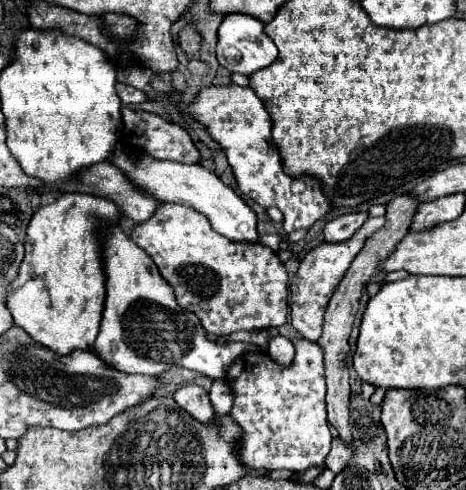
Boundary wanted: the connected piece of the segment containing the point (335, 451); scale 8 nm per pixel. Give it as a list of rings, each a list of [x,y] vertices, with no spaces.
[[[335,437],[335,439],[333,439],[331,453],[327,455],[325,465],[327,465],[333,473],[339,473],[339,471],[343,471],[343,469],[347,467],[347,463],[349,463],[351,455],[353,455],[353,453],[351,453],[349,449],[345,449],[345,445],[341,445],[341,439],[339,439],[339,437]]]

